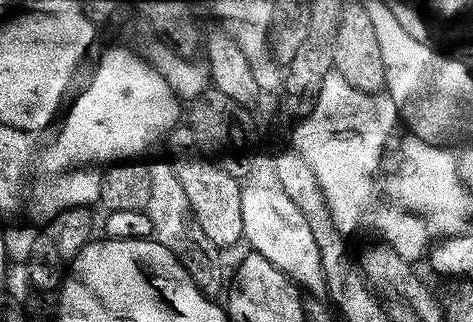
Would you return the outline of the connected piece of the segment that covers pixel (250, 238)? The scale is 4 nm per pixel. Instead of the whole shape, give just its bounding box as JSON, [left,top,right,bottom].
[241,183,326,290]

